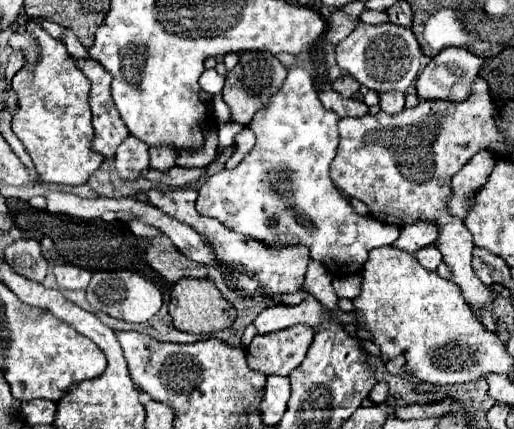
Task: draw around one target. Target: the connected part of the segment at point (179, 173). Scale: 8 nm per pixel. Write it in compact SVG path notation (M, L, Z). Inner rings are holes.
M147 166L145 178L163 186L171 186L171 188L183 188L187 184L193 184L195 180L199 180L203 176L203 168L181 168L175 166L171 168L171 172L155 172L155 168Z

